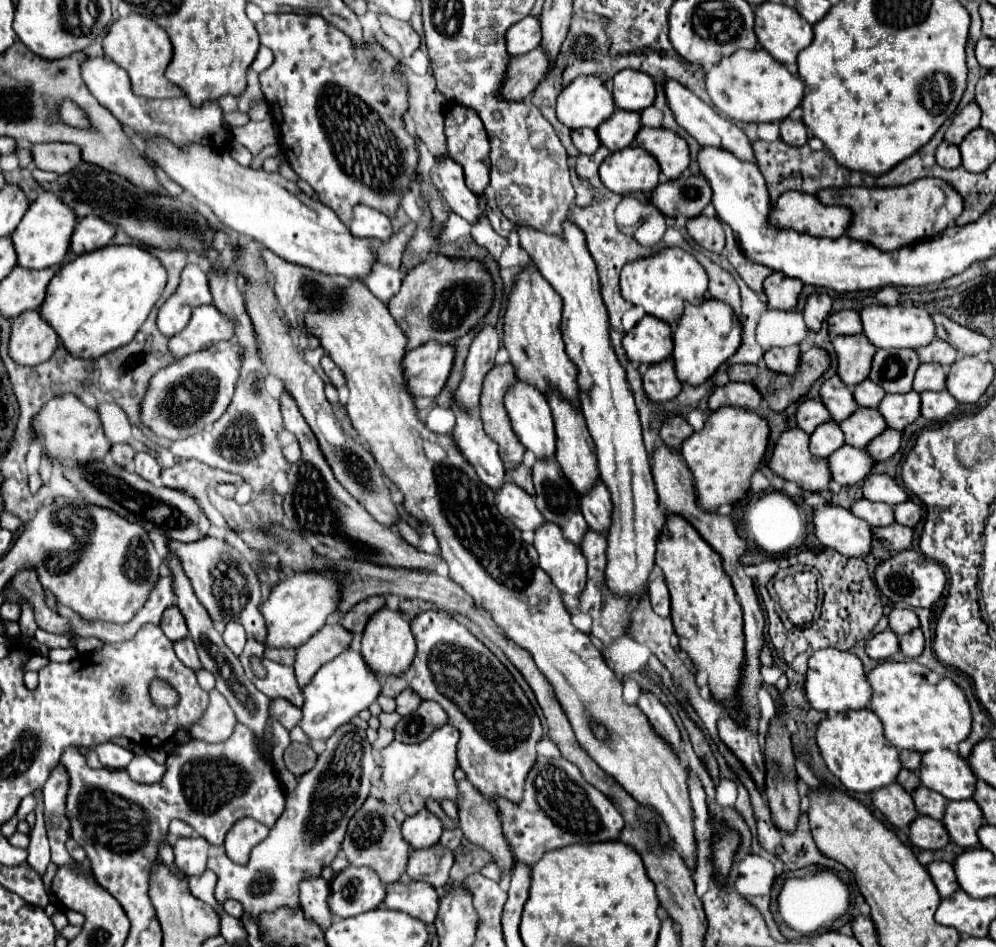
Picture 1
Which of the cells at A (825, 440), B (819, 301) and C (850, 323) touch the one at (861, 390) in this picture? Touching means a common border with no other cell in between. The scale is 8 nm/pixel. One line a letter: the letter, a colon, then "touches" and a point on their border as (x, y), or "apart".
A: apart
B: apart
C: apart

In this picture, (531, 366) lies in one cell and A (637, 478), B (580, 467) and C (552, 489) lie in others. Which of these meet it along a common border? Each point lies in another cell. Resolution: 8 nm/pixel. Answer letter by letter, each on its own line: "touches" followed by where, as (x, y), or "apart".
A: touches (561, 329)
B: touches (564, 398)
C: apart

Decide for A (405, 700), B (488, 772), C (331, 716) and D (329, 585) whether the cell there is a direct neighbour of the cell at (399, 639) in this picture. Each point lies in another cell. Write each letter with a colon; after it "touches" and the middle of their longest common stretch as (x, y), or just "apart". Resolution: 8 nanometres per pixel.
A: apart
B: touches (413, 656)
C: touches (367, 665)
D: apart

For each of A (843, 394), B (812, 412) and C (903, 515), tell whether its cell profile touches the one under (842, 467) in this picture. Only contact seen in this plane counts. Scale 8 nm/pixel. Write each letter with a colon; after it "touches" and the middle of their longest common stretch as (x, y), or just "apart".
A: apart
B: apart
C: apart

